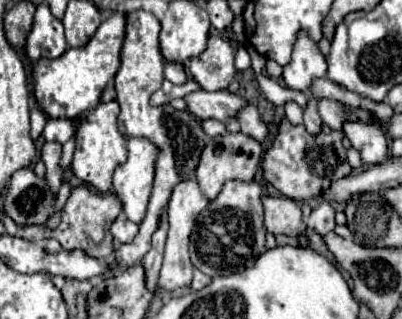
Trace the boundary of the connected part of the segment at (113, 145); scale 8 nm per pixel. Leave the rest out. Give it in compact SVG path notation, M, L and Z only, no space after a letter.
M99 102L93 110L89 110L87 118L81 122L81 128L77 130L77 148L71 162L73 174L85 184L97 188L99 192L111 192L111 176L115 168L125 162L127 156L127 138L117 130L117 116L117 102Z

